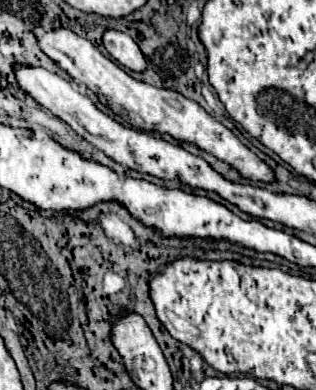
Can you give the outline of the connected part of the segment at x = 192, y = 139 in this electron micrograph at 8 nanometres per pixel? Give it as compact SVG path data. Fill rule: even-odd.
M36 28L36 38L40 42L40 48L62 68L66 70L78 84L88 86L102 104L110 106L118 116L122 116L126 122L130 122L134 128L144 132L160 132L170 134L172 138L180 142L196 144L198 148L210 152L212 156L228 162L234 166L242 176L252 180L264 180L270 182L274 178L272 170L254 154L250 152L226 126L222 126L218 120L214 120L204 108L200 108L196 102L184 98L182 94L166 88L154 88L148 86L142 80L134 80L130 74L126 74L118 64L102 56L102 52L92 46L92 42L80 38L78 34L70 30L44 30Z

